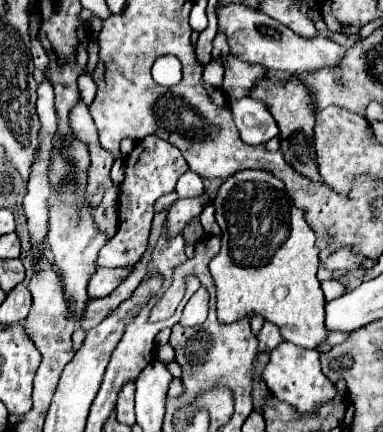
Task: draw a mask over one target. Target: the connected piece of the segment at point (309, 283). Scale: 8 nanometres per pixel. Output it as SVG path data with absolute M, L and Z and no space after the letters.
M243 169L227 177L227 181L217 189L215 219L221 227L221 249L211 259L209 271L215 281L217 291L217 317L219 323L235 323L243 317L261 315L265 321L279 327L283 339L315 349L325 341L325 297L321 283L317 279L319 249L315 247L315 233L305 219L305 211L297 209L293 199L285 195L285 185L281 179L273 177L263 169Z

